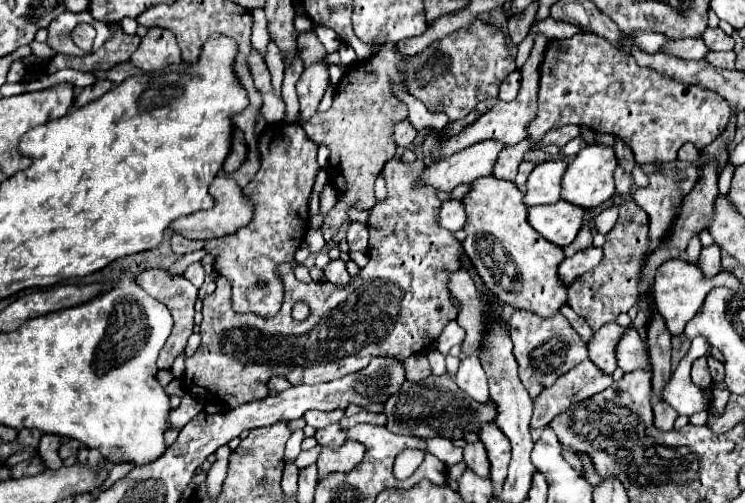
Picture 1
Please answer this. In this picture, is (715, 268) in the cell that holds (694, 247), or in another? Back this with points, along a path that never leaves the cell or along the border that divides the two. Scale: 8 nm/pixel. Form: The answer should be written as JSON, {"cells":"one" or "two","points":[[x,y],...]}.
{"cells":"two","points":[[698,266],[698,259],[701,255],[701,250],[704,247]]}

